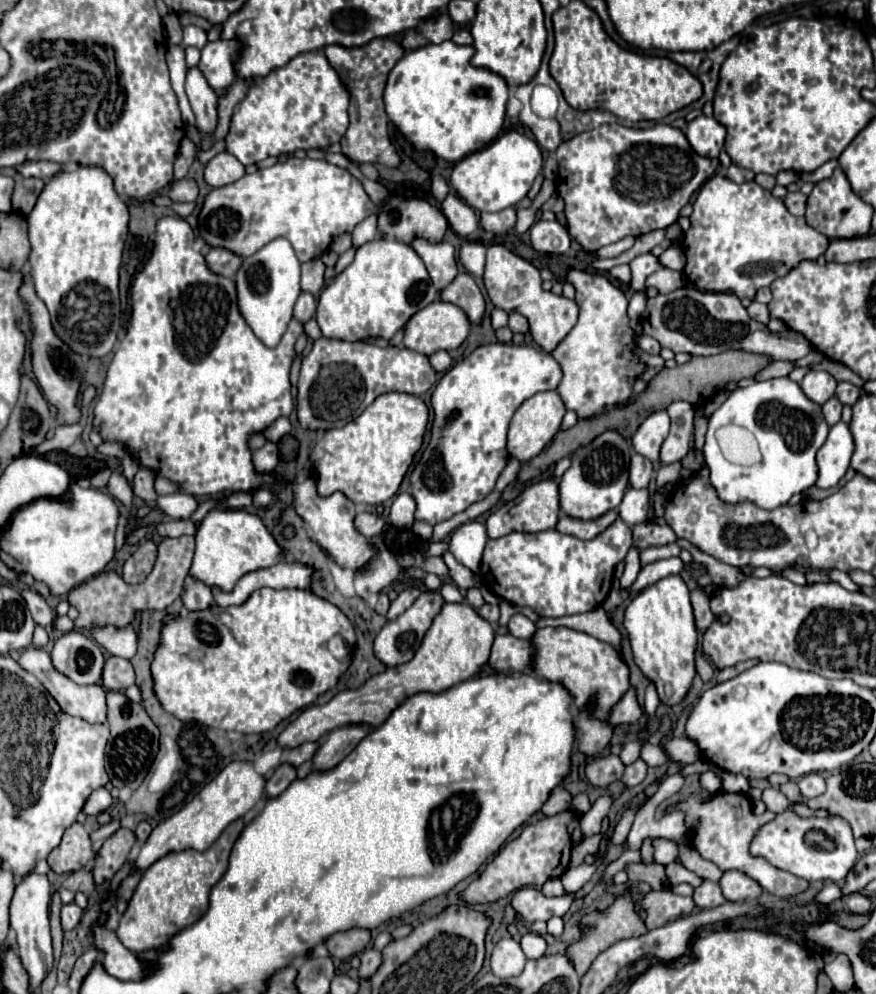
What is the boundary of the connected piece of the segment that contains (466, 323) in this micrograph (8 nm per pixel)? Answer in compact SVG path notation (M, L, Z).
M434 301L428 307L424 307L422 311L418 311L406 323L406 327L404 327L404 345L412 351L422 353L422 355L432 355L440 349L446 349L446 351L458 349L464 343L464 339L468 337L468 333L470 333L470 319L460 307L456 307L452 303Z

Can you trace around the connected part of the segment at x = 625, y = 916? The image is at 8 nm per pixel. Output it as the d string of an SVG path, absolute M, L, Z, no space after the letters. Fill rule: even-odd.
M626 889L624 893L620 893L618 899L614 901L614 905L608 907L606 911L596 911L596 913L590 913L590 915L582 917L580 925L582 925L582 927L594 927L594 929L586 931L586 933L582 935L582 939L568 949L568 957L572 959L572 963L574 963L574 967L576 967L576 971L578 971L580 977L586 975L586 971L588 971L590 965L592 965L592 961L594 961L602 951L606 951L608 947L612 947L614 943L618 943L618 941L622 941L622 939L630 939L630 937L634 937L634 935L644 935L644 933L648 931L644 919L642 919L642 917L638 915L638 911L636 911L636 901L634 901L634 897L632 897L632 889Z

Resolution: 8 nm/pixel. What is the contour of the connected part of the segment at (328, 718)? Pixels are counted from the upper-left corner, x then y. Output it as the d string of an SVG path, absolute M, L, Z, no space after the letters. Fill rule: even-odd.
M446 603L440 615L434 619L432 627L428 629L420 649L408 663L388 667L384 673L368 679L368 683L364 683L360 689L342 691L326 705L310 705L298 715L296 721L292 721L278 735L278 747L292 749L306 741L320 741L332 729L346 725L366 723L370 727L380 727L404 699L420 691L428 693L446 691L480 673L482 667L488 663L492 641L494 641L492 625L484 621L470 605Z

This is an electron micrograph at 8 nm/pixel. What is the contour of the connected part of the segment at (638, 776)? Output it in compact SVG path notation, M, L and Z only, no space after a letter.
M638 758L632 765L628 765L626 767L626 771L624 771L624 777L622 777L622 783L624 785L628 785L628 787L632 787L632 785L638 785L638 783L642 783L646 777L646 763Z

